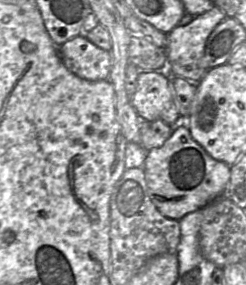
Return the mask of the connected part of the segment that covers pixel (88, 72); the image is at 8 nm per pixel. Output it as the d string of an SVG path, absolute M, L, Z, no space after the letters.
M78 35L59 47L66 68L76 76L88 81L109 78L112 54L91 43L85 35Z

